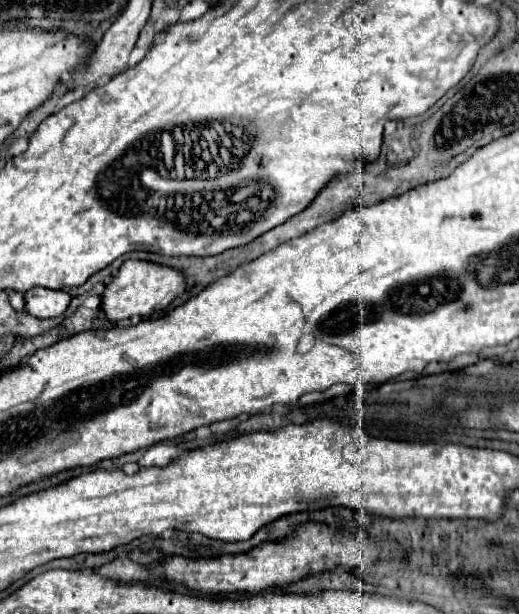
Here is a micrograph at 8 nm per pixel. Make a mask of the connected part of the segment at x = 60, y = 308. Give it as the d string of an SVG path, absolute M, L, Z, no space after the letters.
M33 287L25 293L25 311L37 319L53 319L65 313L71 303L71 295L61 289Z

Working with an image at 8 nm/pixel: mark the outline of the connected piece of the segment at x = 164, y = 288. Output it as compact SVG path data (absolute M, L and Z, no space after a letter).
M127 259L121 265L119 275L105 287L101 297L101 309L105 311L105 317L109 321L131 319L133 315L149 317L153 313L167 309L171 301L179 297L183 291L185 291L185 275L179 269L141 259Z

